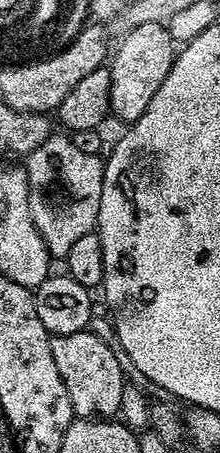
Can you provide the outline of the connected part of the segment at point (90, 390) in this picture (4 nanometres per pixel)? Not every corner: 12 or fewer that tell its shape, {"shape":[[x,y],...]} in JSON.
{"shape":[[91,331],[53,336],[74,413],[121,411],[123,360]]}

